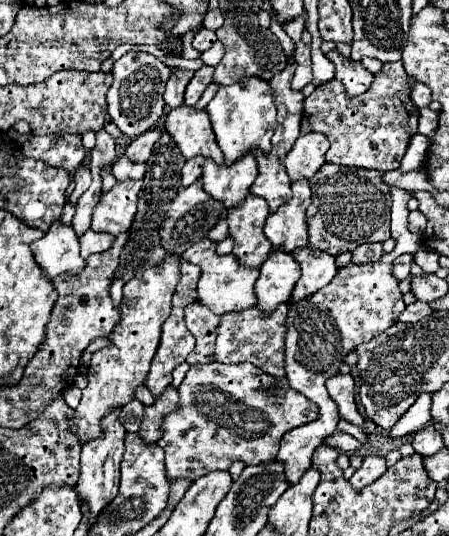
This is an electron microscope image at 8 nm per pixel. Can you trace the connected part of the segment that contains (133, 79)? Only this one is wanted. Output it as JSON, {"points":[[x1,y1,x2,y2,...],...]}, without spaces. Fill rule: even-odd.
{"points":[[130,51,122,55,112,69,114,83,108,91,108,113,112,121,118,125,118,129,128,137,138,137,160,121,164,115,164,99,162,93,166,89,166,81,170,77,170,67,156,59,154,55,142,53,142,51]]}

